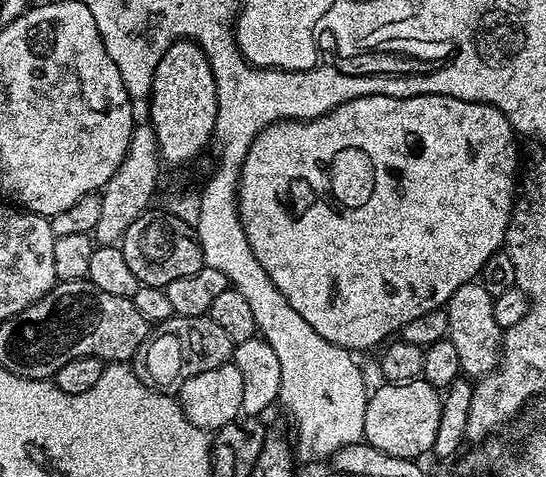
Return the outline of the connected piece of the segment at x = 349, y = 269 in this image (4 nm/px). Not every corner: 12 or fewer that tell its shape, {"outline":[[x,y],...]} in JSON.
{"outline":[[500,109],[260,131],[239,218],[321,339],[379,347],[504,248]]}

